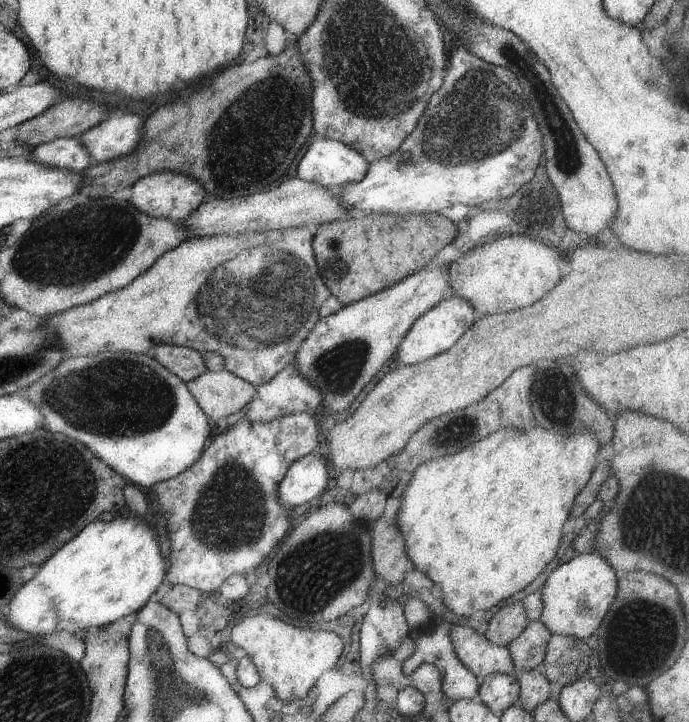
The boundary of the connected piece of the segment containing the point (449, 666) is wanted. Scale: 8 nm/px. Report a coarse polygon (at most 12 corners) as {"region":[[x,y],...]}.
{"region":[[435,617],[401,664],[408,676],[431,663],[451,702],[473,698],[479,682],[457,658],[454,619]]}

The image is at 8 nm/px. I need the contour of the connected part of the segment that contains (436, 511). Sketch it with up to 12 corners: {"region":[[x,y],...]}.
{"region":[[537,424],[426,460],[398,533],[451,617],[554,558],[601,445]]}

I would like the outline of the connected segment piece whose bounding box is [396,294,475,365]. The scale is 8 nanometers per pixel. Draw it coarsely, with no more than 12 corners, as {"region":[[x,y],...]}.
{"region":[[455,295],[425,309],[396,348],[401,365],[448,349],[474,321]]}

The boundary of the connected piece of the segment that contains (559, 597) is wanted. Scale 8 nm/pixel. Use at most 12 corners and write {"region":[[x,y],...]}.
{"region":[[594,551],[557,565],[538,621],[585,640],[616,595],[619,574]]}

